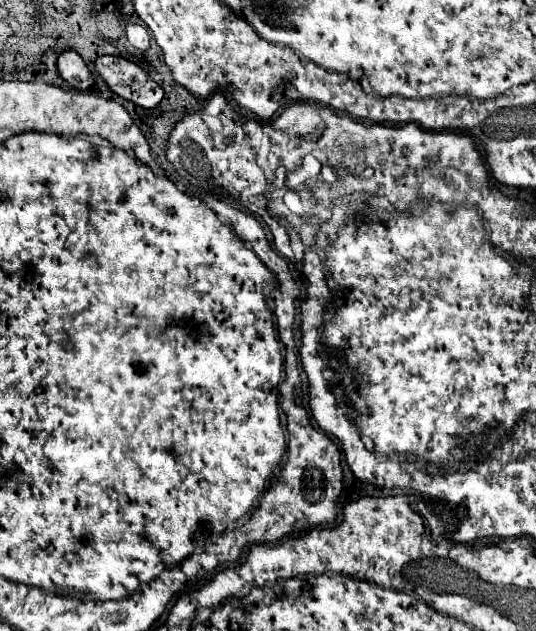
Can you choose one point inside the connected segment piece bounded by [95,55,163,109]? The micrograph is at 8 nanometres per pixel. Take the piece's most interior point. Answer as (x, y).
(126, 79)

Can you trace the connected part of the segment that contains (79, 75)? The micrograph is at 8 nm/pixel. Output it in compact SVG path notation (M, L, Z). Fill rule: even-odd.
M73 49L61 53L57 65L59 65L61 79L65 83L69 83L69 87L79 89L79 91L87 91L91 87L89 69L87 69L85 61L81 59L81 55L77 55Z

